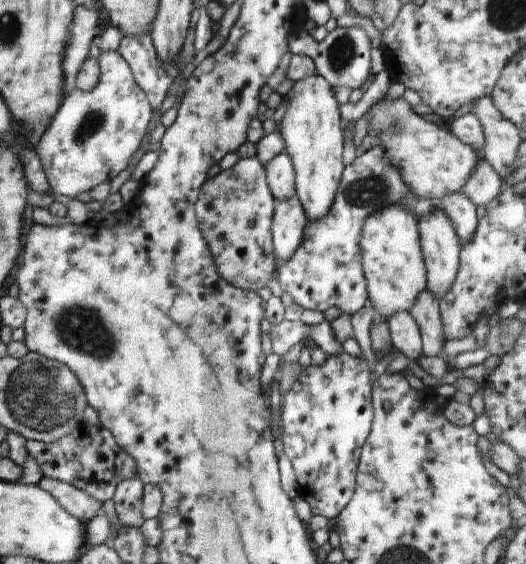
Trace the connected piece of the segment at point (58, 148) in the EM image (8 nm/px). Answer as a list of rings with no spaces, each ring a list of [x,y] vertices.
[[[101,52],[97,60],[101,69],[99,84],[89,92],[76,88],[71,94],[64,96],[57,114],[53,116],[47,130],[33,147],[40,158],[50,190],[73,199],[82,192],[90,192],[102,182],[111,181],[121,170],[129,166],[133,154],[139,150],[147,134],[147,124],[151,122],[153,112],[145,91],[137,86],[130,66],[119,52]]]

